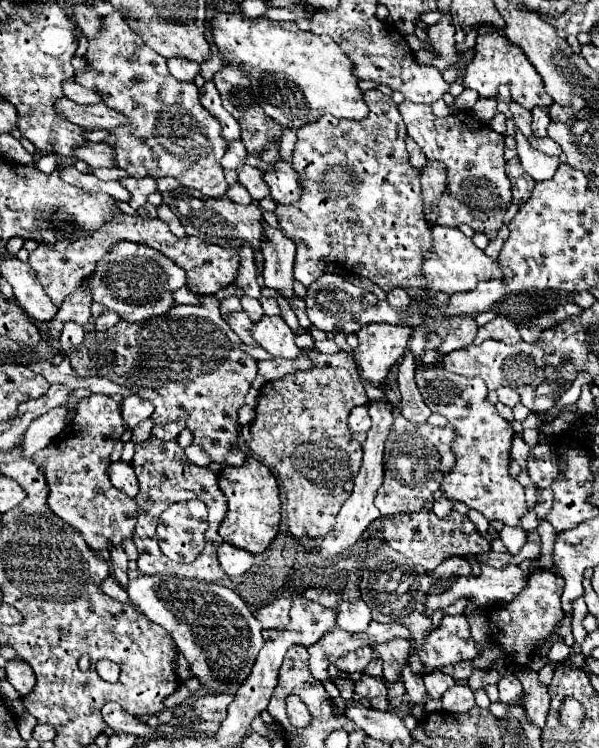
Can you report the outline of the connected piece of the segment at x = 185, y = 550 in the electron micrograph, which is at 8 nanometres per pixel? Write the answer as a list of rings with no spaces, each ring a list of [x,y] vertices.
[[[199,499],[167,507],[157,525],[161,551],[176,562],[193,562],[205,547],[207,507]]]

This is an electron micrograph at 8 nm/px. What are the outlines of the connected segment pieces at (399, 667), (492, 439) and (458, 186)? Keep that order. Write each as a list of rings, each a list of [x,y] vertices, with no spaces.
[[[401,637],[391,639],[389,643],[375,647],[375,651],[383,659],[383,677],[389,683],[401,681],[401,671],[403,671],[403,667],[407,667],[409,649],[411,649],[411,643],[407,639],[401,639]]]
[[[431,367],[425,371],[417,371],[415,383],[425,405],[433,413],[443,415],[457,431],[457,437],[453,441],[457,465],[447,473],[447,479],[443,479],[441,483],[445,497],[463,501],[467,507],[483,513],[489,521],[499,519],[505,525],[519,525],[521,517],[527,513],[525,491],[507,473],[509,451],[515,431],[503,417],[499,417],[495,405],[487,401],[485,381],[479,377],[467,379],[441,367]]]
[[[403,101],[399,113],[407,125],[407,135],[421,147],[427,161],[439,161],[447,167],[447,193],[463,201],[469,213],[483,221],[483,231],[489,239],[495,239],[507,207],[511,203],[511,183],[505,175],[503,159],[503,135],[495,133],[487,123],[477,121],[467,111],[455,111],[449,117],[435,117],[431,105],[417,105]]]

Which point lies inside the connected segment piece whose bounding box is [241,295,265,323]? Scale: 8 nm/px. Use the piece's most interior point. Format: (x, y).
(252, 307)

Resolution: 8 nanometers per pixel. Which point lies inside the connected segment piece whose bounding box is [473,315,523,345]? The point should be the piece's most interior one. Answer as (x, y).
(501, 329)

